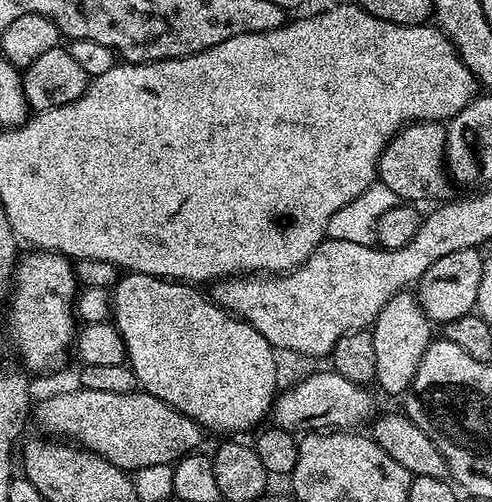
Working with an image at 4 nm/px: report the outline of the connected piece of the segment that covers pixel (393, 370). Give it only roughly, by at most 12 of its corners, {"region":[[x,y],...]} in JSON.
{"region":[[415,292],[370,327],[375,384],[407,394],[434,340]]}

